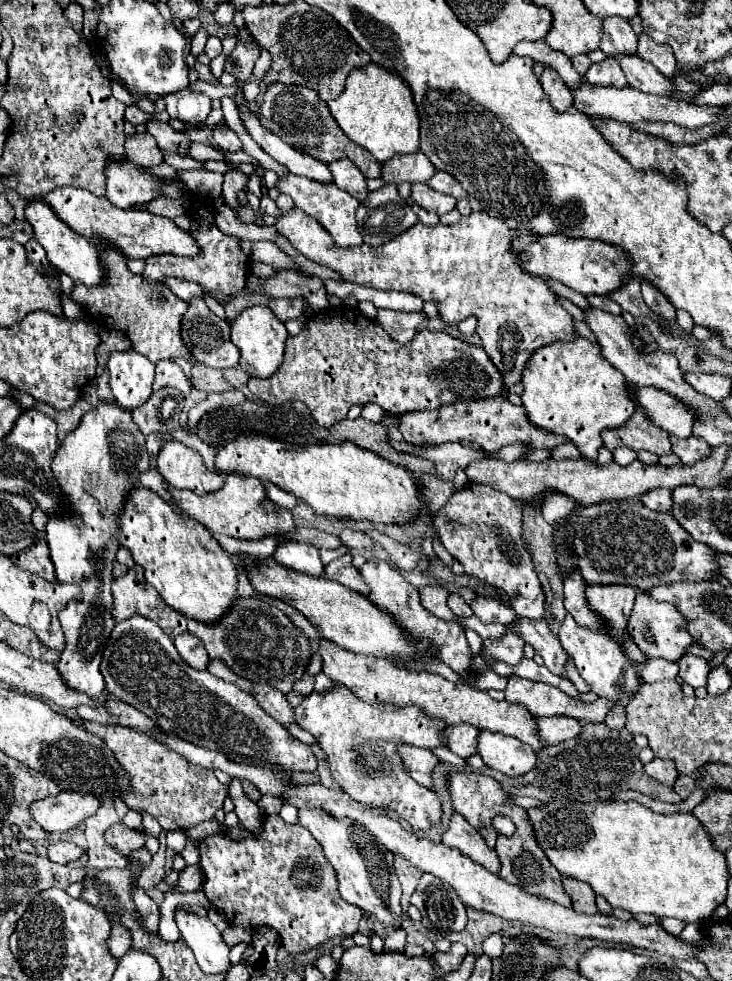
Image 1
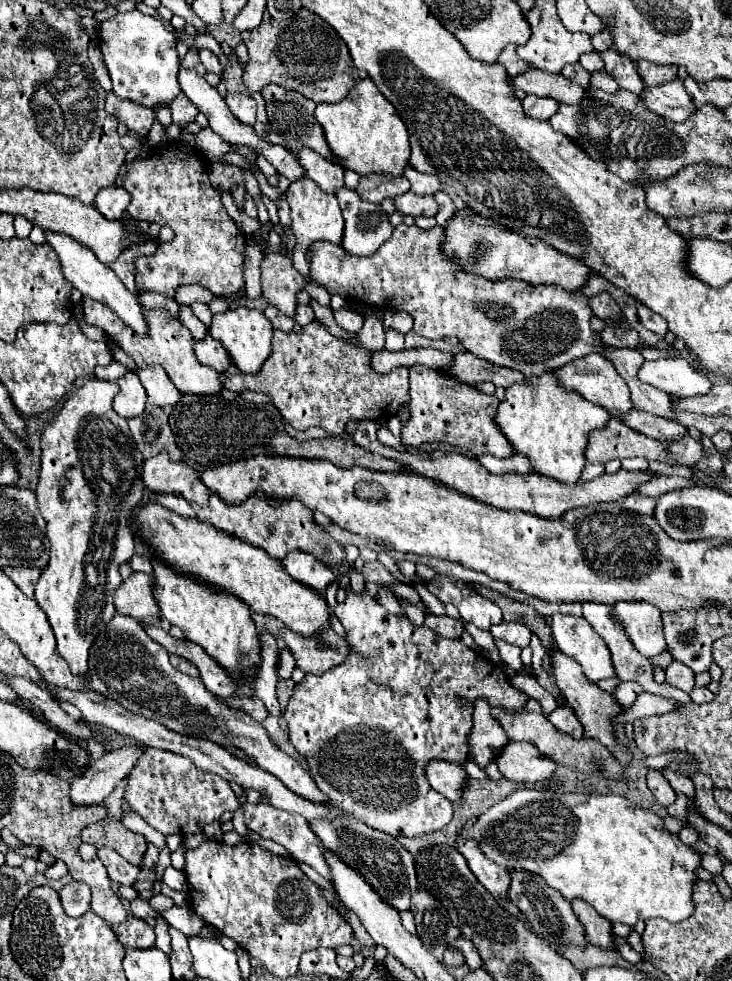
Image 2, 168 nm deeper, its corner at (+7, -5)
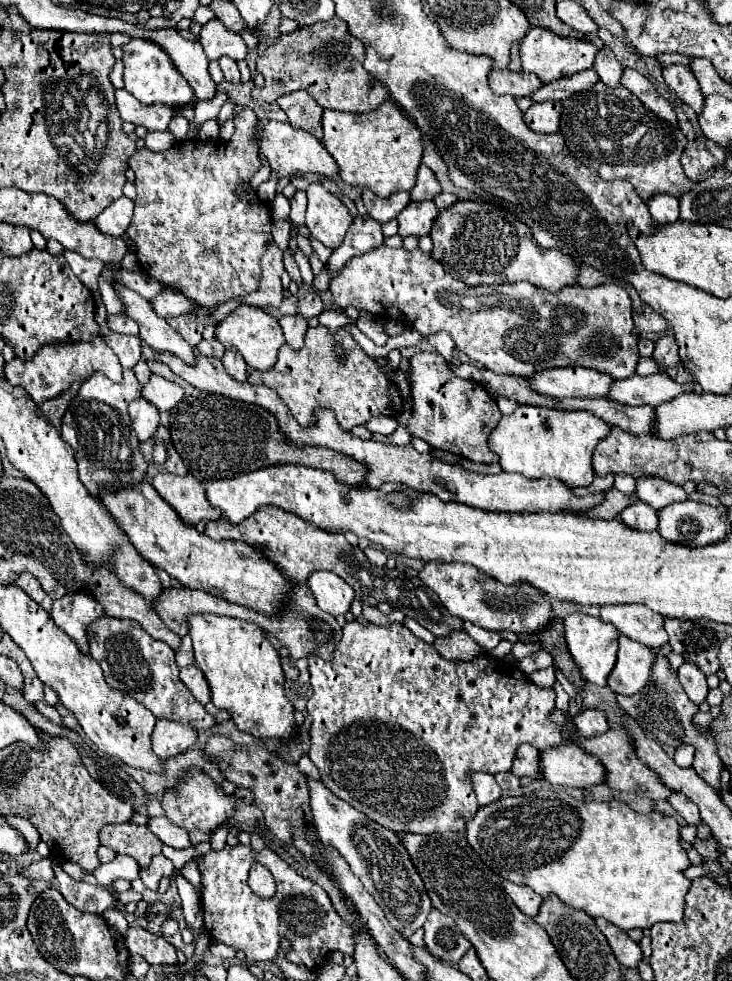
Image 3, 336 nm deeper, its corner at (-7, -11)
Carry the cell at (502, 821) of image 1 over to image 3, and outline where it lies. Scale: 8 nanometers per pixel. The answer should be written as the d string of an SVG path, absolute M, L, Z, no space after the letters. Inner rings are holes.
M542 788L542 790L536 790L536 792L524 794L524 796L516 796L516 798L500 798L500 800L496 800L496 802L492 802L492 804L480 806L480 808L478 808L478 812L474 814L474 818L466 824L466 838L468 838L470 846L478 852L478 856L484 860L484 864L486 864L488 868L492 868L496 874L500 874L502 878L506 878L506 880L510 880L510 882L514 882L514 884L528 886L528 888L532 888L536 894L540 894L542 898L548 898L550 894L554 894L554 896L558 896L558 898L562 900L562 904L568 904L568 906L578 908L578 910L584 910L584 912L588 912L588 916L592 916L592 918L606 918L608 922L616 924L616 926L618 926L618 928L622 928L624 932L628 932L630 928L642 928L642 930L644 930L644 928L652 928L656 922L680 922L680 920L682 920L682 914L684 914L684 896L686 896L686 892L688 892L688 888L690 888L690 880L682 874L682 870L684 870L686 866L690 866L690 860L686 858L686 852L684 852L684 848L680 846L680 826L678 826L678 822L676 822L672 816L664 816L664 814L658 814L658 812L638 814L638 812L630 810L630 806L628 806L628 804L624 804L624 802L620 802L620 800L612 800L612 802L584 802L584 800L576 800L574 796L566 794L566 790L550 790L550 788ZM570 828L572 828L572 834L574 834L574 830L578 828L578 834L576 834L576 836L570 840L570 844L568 844L568 830L570 830Z

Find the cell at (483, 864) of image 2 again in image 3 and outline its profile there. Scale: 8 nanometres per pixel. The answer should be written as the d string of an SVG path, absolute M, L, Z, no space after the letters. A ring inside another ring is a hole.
M504 882L504 890L506 894L512 898L512 902L526 914L526 916L536 916L538 910L540 910L540 904L542 904L542 896L538 896L534 890L526 888L526 886L518 886L518 884L512 884L512 882Z

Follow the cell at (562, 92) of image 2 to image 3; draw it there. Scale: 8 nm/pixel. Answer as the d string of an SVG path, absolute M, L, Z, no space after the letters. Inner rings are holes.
M492 68L490 72L490 80L488 80L490 88L494 94L510 94L514 98L520 96L528 96L530 92L538 90L542 84L534 74L528 74L524 70L520 72L512 72L512 70L500 70L500 68Z

